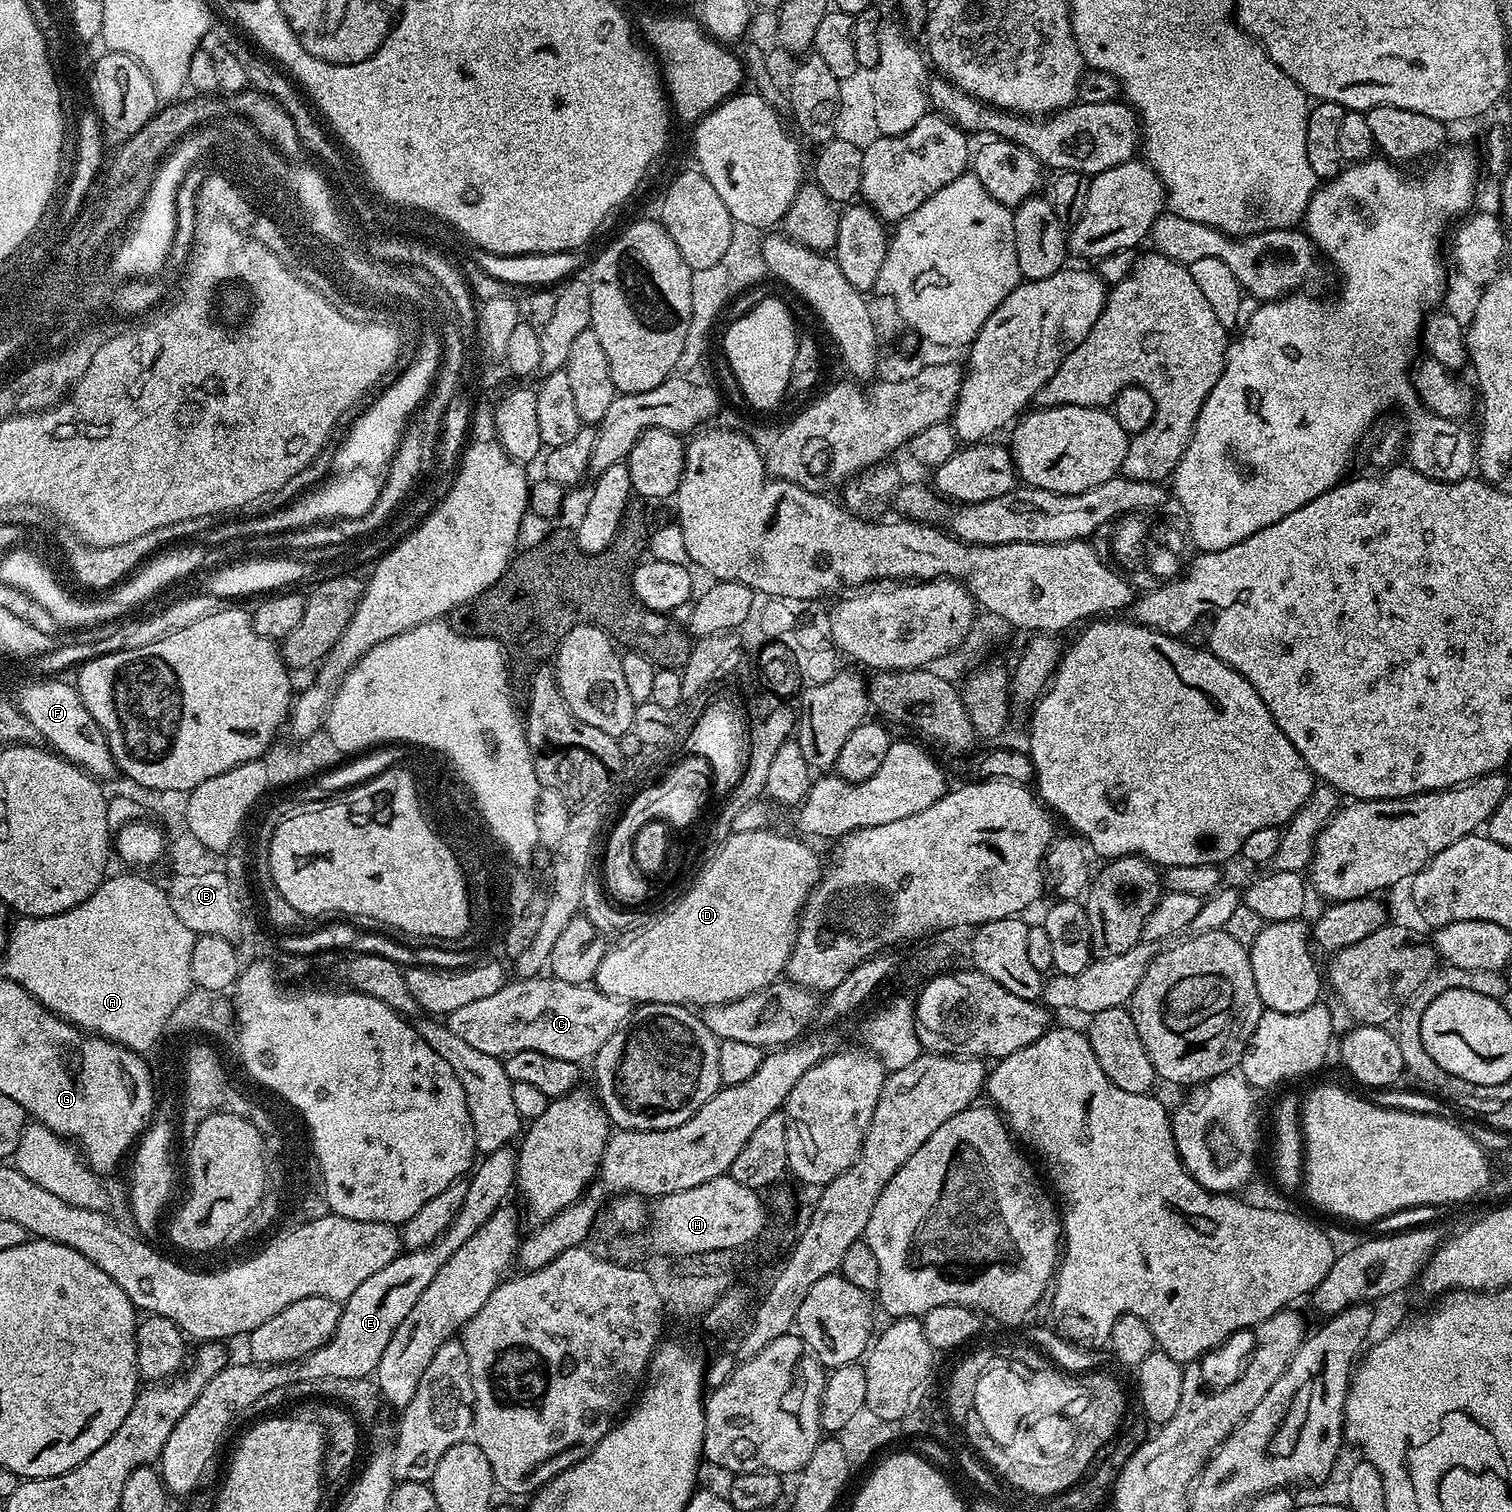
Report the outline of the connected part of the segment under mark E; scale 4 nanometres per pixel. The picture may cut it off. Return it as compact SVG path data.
M512 1146L487 1153L471 1169L467 1177L466 1202L462 1202L462 1210L458 1210L448 1229L425 1248L401 1251L394 1262L389 1262L382 1266L382 1270L378 1270L378 1274L366 1278L366 1282L362 1282L362 1286L358 1286L358 1290L354 1290L354 1294L343 1301L334 1334L318 1350L291 1364L277 1366L232 1362L227 1368L218 1370L218 1374L214 1374L214 1378L202 1386L202 1394L194 1398L194 1406L190 1406L190 1410L178 1418L178 1426L170 1430L170 1438L166 1438L166 1446L162 1446L158 1471L169 1493L173 1497L187 1497L197 1491L199 1484L196 1483L203 1478L208 1463L215 1458L232 1419L239 1412L247 1413L257 1398L262 1398L262 1394L270 1394L270 1390L278 1390L280 1386L303 1380L371 1377L378 1366L378 1358L382 1358L382 1350L386 1350L386 1342L394 1338L394 1330L402 1326L402 1318L414 1310L414 1302L418 1302L426 1286L434 1282L434 1274L438 1274L446 1262L450 1262L454 1250L463 1246L478 1230L478 1226L482 1226L490 1214L494 1214L494 1210L505 1207L507 1200L504 1199L511 1192L513 1195L516 1188L517 1155L517 1149Z

